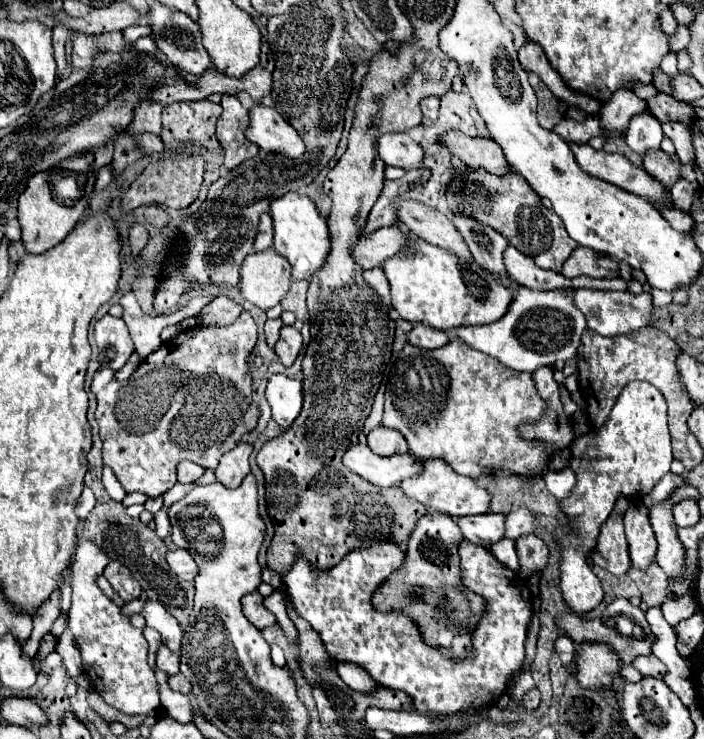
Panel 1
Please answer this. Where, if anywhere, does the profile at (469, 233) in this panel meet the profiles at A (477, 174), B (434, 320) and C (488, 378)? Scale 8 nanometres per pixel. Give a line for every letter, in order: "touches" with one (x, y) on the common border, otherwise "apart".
A: touches (484, 225)
B: touches (483, 269)
C: apart

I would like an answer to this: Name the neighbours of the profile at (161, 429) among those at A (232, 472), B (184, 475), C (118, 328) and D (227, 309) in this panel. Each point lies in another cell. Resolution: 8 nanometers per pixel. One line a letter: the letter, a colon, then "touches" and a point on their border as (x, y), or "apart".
A: touches (226, 453)
B: touches (190, 461)
C: touches (109, 367)
D: touches (223, 325)

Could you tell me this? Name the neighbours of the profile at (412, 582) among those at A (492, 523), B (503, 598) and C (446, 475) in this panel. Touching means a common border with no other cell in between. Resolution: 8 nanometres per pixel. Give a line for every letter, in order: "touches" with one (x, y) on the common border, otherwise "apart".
A: touches (459, 529)
B: touches (415, 624)
C: touches (443, 513)

